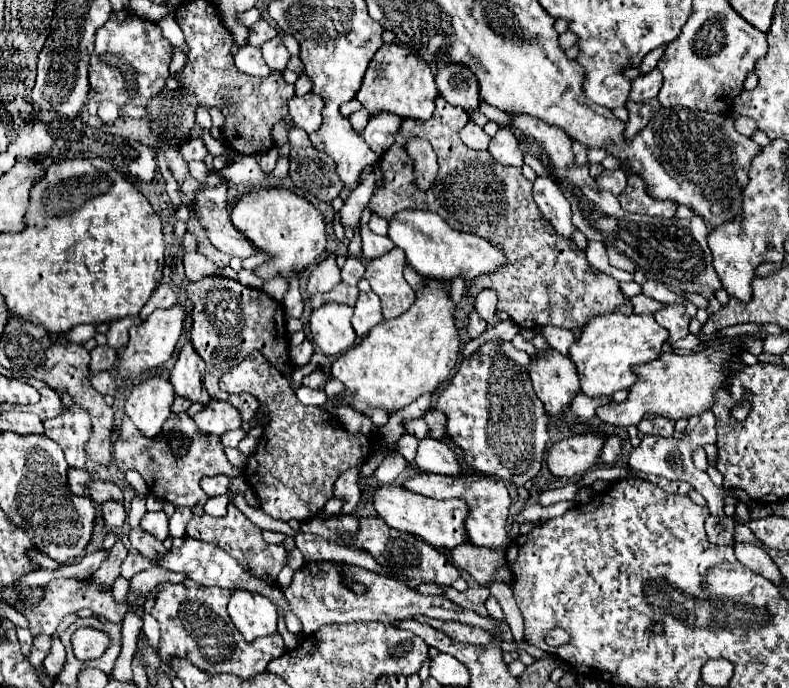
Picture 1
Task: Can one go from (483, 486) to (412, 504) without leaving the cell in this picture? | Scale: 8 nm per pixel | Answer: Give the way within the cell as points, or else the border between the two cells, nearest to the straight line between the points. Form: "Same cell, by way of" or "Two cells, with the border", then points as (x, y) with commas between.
Two cells, with the border (404, 486), (408, 491), (412, 491), (412, 493), (431, 497), (435, 500), (456, 498), (466, 502), (468, 510), (465, 528), (468, 534), (468, 542)

